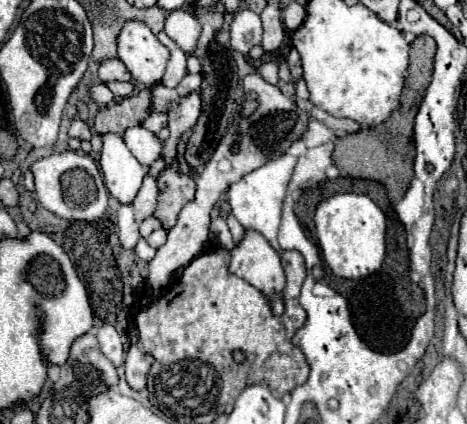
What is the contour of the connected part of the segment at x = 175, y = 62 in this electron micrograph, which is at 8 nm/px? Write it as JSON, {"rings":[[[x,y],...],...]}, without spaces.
{"rings":[[[160,32],[158,40],[170,50],[170,60],[168,60],[162,84],[168,88],[176,88],[180,84],[180,80],[188,74],[186,72],[186,54],[182,52],[182,48],[172,38],[168,38],[166,32]]]}

